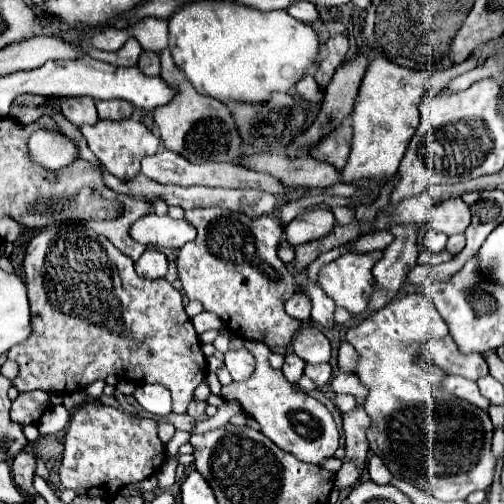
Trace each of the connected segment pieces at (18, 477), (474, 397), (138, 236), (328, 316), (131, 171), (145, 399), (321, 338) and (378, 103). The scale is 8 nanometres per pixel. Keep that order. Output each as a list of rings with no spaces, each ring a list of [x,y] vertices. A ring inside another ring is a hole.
[[[20,452],[14,462],[12,462],[12,474],[14,474],[14,482],[16,486],[30,494],[32,498],[38,498],[40,494],[34,490],[32,486],[32,478],[34,478],[34,472],[36,472],[36,458],[32,454],[26,454],[26,452]]]
[[[446,376],[442,382],[440,382],[440,388],[456,398],[462,398],[462,400],[468,400],[470,404],[482,408],[482,410],[488,410],[488,400],[478,392],[478,386],[476,382],[472,380],[466,380],[462,376]]]
[[[148,214],[130,226],[130,236],[146,248],[178,250],[186,242],[192,242],[196,238],[196,230],[186,220]]]
[[[310,282],[304,284],[304,290],[306,294],[310,296],[312,300],[312,320],[320,326],[320,328],[326,328],[326,330],[334,330],[336,322],[334,322],[334,300],[330,300],[320,286],[314,286]]]
[[[100,120],[94,126],[80,126],[80,132],[84,134],[84,138],[88,140],[90,150],[96,154],[96,158],[100,160],[100,164],[104,166],[106,172],[110,172],[112,176],[116,176],[118,180],[134,180],[140,174],[140,162],[144,156],[156,154],[158,150],[158,138],[146,130],[146,126],[138,120],[120,120],[120,122],[112,122],[112,120]]]
[[[138,384],[134,390],[134,398],[146,412],[150,412],[154,416],[168,416],[172,412],[170,392],[166,392],[166,388],[162,388],[162,386]]]
[[[304,326],[298,330],[292,342],[292,350],[296,356],[300,356],[308,364],[320,364],[328,362],[332,356],[332,348],[324,332],[316,326]]]
[[[376,58],[370,62],[356,98],[358,102],[350,114],[354,140],[348,164],[342,170],[344,182],[350,184],[362,178],[380,182],[396,174],[408,142],[418,128],[418,104],[426,92],[424,86],[430,86],[430,72],[406,70],[386,58]]]

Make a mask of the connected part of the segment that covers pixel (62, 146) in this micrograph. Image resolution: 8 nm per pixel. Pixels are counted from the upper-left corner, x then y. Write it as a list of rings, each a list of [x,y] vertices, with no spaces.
[[[38,130],[30,138],[30,156],[48,170],[60,170],[76,158],[74,142],[58,132]]]

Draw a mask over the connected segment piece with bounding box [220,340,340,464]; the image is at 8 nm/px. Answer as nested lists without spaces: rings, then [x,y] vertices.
[[[246,340],[244,346],[256,358],[256,370],[246,382],[232,382],[224,386],[220,390],[220,396],[224,400],[236,400],[242,406],[242,410],[260,424],[260,430],[264,436],[268,436],[284,452],[294,454],[298,460],[320,464],[322,460],[334,456],[340,436],[330,410],[316,398],[308,396],[306,392],[294,390],[292,384],[284,378],[282,370],[270,368],[268,356],[272,352],[266,344]]]

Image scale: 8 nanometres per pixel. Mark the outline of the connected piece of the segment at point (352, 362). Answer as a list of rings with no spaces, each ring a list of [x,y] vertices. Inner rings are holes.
[[[340,342],[336,360],[338,360],[338,368],[340,368],[342,372],[350,372],[350,374],[354,374],[356,364],[358,364],[358,354],[356,354],[356,350],[352,348],[352,344],[348,344],[348,342]]]

